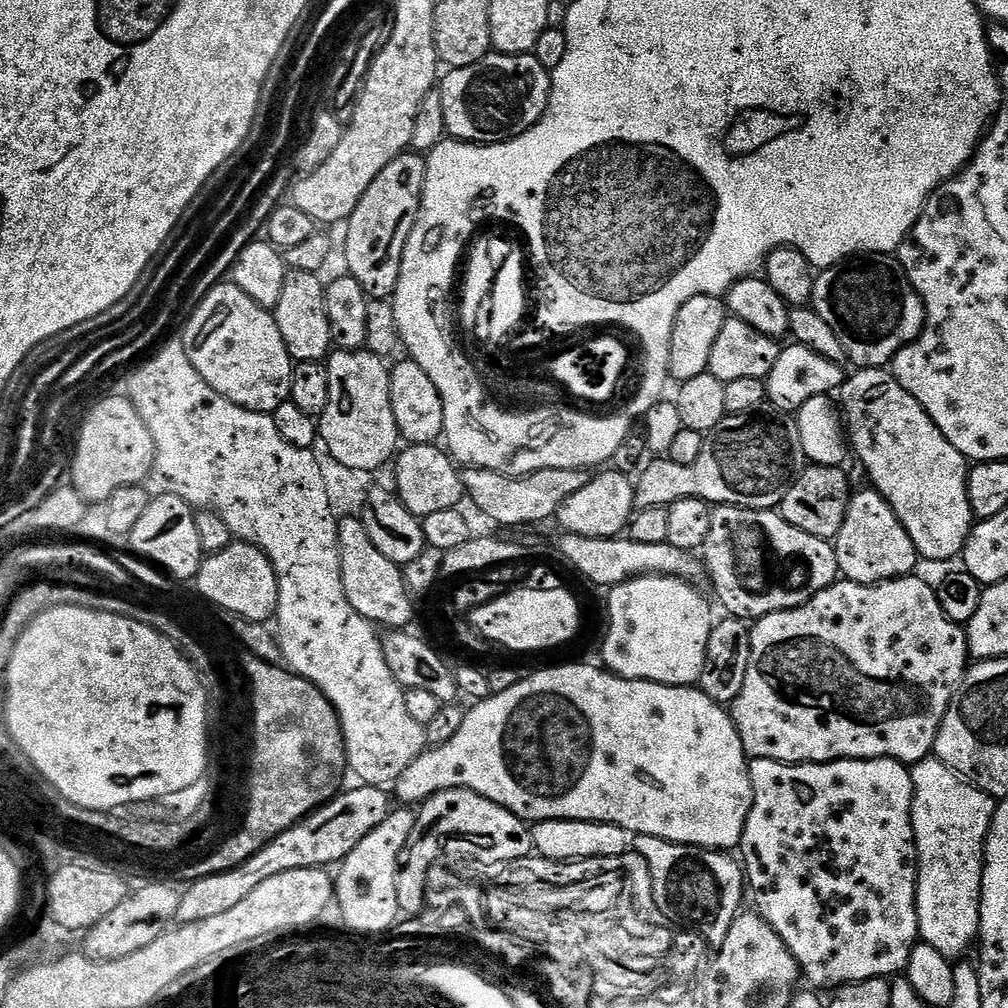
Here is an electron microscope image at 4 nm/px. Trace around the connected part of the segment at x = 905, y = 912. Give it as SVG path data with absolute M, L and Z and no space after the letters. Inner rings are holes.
M881 758L879 760L832 760L829 764L783 764L780 760L752 760L748 765L748 773L750 774L750 782L752 783L752 809L746 818L746 826L744 833L738 845L738 852L744 855L742 859L742 867L746 877L747 887L750 889L750 896L756 899L754 905L755 911L772 927L778 934L778 938L782 938L782 942L790 950L790 954L799 964L801 973L809 980L817 989L828 988L827 990L835 990L842 984L853 984L854 982L862 982L870 978L895 977L897 974L903 973L907 969L910 962L910 954L914 950L914 946L918 942L920 931L918 930L918 914L916 913L916 843L914 842L914 830L912 829L912 774L905 765L899 760L889 760Z

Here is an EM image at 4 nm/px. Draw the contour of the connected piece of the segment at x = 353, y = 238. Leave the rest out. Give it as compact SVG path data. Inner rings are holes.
M409 150L394 158L394 162L390 162L390 166L386 166L386 170L382 170L382 174L374 178L374 182L370 182L370 190L362 194L358 206L354 206L346 221L346 272L364 287L364 293L368 295L369 300L391 300L396 293L398 278L402 274L406 242L420 213L427 169L427 159L419 152Z

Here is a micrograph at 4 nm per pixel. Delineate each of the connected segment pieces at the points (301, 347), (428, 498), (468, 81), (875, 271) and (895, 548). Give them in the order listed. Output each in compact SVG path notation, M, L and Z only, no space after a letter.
M289 271L282 298L274 309L278 334L282 334L282 342L286 342L286 350L296 362L327 361L334 348L326 314L326 284L320 278L315 272Z
M413 444L405 449L405 452L403 449L394 460L394 465L396 464L394 491L406 506L406 510L423 518L430 514L439 514L441 510L460 508L462 504L460 499L463 501L466 496L464 477L461 469L454 463L453 457L436 444Z
M489 54L474 62L474 66L453 68L447 74L449 76L445 80L443 77L438 84L442 98L442 114L446 114L447 135L454 140L465 140L467 144L501 144L518 138L540 121L552 89L549 69L544 68L534 54L526 56Z
M868 254L863 258L852 258L843 264L835 264L833 268L825 268L816 277L811 307L838 334L838 342L842 342L844 355L849 361L856 363L857 369L887 369L892 360L908 344L913 344L924 328L924 301L908 281L899 259L892 254Z
M875 490L867 491L860 492L857 496L855 493L849 499L846 518L842 522L842 530L836 535L834 547L836 561L840 567L839 575L843 579L853 580L859 584L881 584L887 580L896 580L900 576L913 575L918 561L918 553L914 542L910 542L910 534L906 534L902 522L898 522L894 510L890 510L886 498L882 498L882 494L878 494Z

